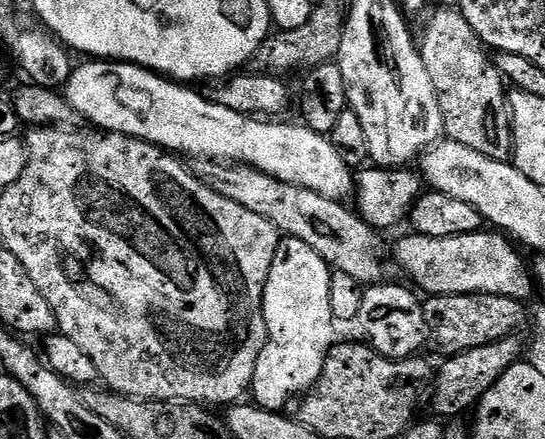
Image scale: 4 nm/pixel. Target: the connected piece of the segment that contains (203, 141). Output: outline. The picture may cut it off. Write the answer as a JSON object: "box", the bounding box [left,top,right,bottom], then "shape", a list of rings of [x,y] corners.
{"box":[64,60,355,200],"shape":[[[86,60],[83,66],[75,65],[70,72],[70,79],[66,81],[64,87],[64,97],[66,103],[74,109],[75,115],[79,119],[87,118],[91,127],[97,128],[102,132],[109,132],[111,134],[123,134],[129,138],[138,138],[142,142],[150,142],[154,146],[160,146],[167,152],[173,152],[175,155],[183,156],[182,154],[190,154],[191,159],[195,158],[212,158],[215,162],[228,162],[231,164],[241,164],[244,166],[251,166],[260,172],[264,172],[268,176],[272,176],[281,182],[287,182],[293,186],[300,188],[308,188],[312,192],[316,192],[325,198],[332,198],[335,200],[346,200],[351,197],[354,190],[355,175],[352,173],[351,167],[347,166],[346,161],[343,160],[338,149],[330,142],[329,137],[324,134],[317,134],[312,132],[304,124],[297,124],[298,126],[281,126],[281,121],[278,120],[259,120],[257,117],[241,114],[232,108],[224,108],[224,104],[216,104],[209,97],[204,98],[197,94],[197,89],[191,88],[186,84],[179,84],[161,74],[155,74],[152,70],[146,70],[143,66],[133,66],[130,62],[111,62],[109,60]]]}

